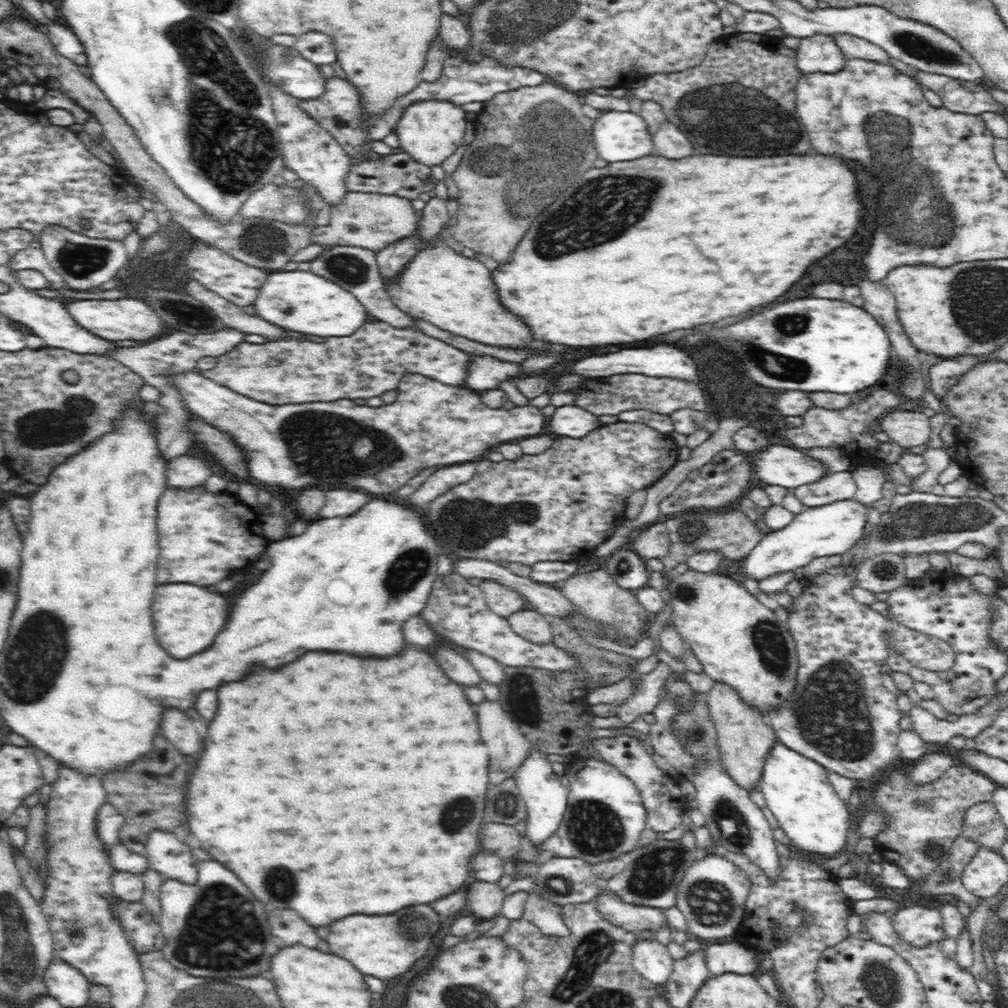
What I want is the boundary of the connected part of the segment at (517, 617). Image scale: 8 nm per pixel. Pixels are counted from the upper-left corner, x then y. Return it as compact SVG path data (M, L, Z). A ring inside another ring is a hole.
M522 609L507 618L512 630L526 640L546 644L553 640L552 627L547 616L535 610Z

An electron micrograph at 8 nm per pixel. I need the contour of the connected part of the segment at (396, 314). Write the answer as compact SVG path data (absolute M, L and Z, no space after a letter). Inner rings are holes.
M336 246L325 248L315 259L310 261L310 271L318 276L338 283L344 290L350 291L364 305L367 315L390 324L393 327L418 329L415 321L406 312L400 310L384 291L376 252L356 246Z

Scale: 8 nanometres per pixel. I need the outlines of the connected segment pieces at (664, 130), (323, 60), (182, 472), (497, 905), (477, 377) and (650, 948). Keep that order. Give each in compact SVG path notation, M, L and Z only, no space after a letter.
M662 122L659 132L653 135L655 144L654 154L678 160L684 156L692 156L692 143L683 128L673 122Z
M318 32L296 35L296 43L292 46L305 60L318 67L337 62L336 48L330 46L330 38Z
M189 452L172 458L166 470L167 486L174 489L190 489L202 485L213 472L201 458L194 458Z
M475 881L469 886L467 901L471 911L482 919L498 915L506 895L497 883Z
M473 356L472 368L464 386L470 386L474 390L494 390L502 380L518 376L520 372L518 363L496 360L492 356Z
M637 939L634 944L632 964L644 981L666 985L674 959L667 946L656 939Z

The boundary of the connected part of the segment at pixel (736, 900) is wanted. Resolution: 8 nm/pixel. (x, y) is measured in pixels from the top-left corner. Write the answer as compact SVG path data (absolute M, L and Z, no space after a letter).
M710 853L692 862L675 890L675 906L683 914L688 932L702 939L724 938L737 933L745 918L751 884L746 871L724 856Z

